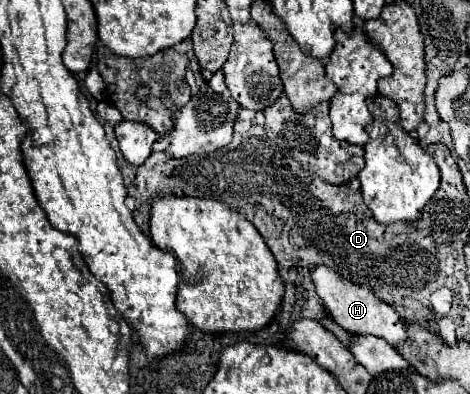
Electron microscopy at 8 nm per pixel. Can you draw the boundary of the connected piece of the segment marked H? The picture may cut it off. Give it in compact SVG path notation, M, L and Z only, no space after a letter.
M317 266L311 272L313 284L317 288L317 294L321 296L321 300L325 302L329 316L347 332L351 334L373 334L379 336L383 340L387 340L391 346L403 344L407 340L407 326L401 320L401 316L385 302L381 302L371 290L357 286L345 278L339 278L333 270L325 268L325 266Z

